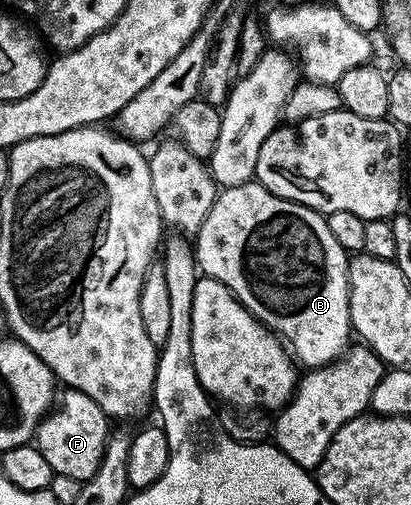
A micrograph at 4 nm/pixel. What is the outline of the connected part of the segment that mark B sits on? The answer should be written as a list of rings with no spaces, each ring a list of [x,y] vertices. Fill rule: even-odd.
[[[252,180],[235,187],[222,189],[217,195],[215,204],[211,204],[211,212],[207,212],[207,220],[203,220],[203,224],[195,235],[195,253],[200,273],[204,277],[214,278],[223,283],[234,298],[239,299],[261,323],[268,326],[278,338],[284,341],[294,359],[305,368],[327,366],[329,363],[337,361],[351,345],[353,321],[349,315],[350,255],[335,241],[335,236],[331,236],[331,228],[327,228],[325,219],[326,215],[319,213],[318,210],[312,210],[298,202],[275,196],[270,190],[263,188],[260,182]]]

